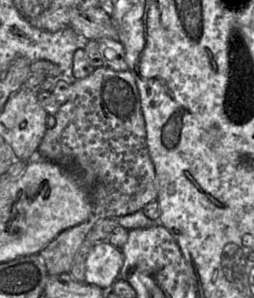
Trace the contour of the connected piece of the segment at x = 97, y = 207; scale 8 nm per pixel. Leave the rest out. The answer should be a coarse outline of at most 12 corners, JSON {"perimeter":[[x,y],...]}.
{"perimeter":[[129,70],[72,82],[37,156],[75,174],[86,221],[39,252],[69,273],[98,221],[156,200]]}

